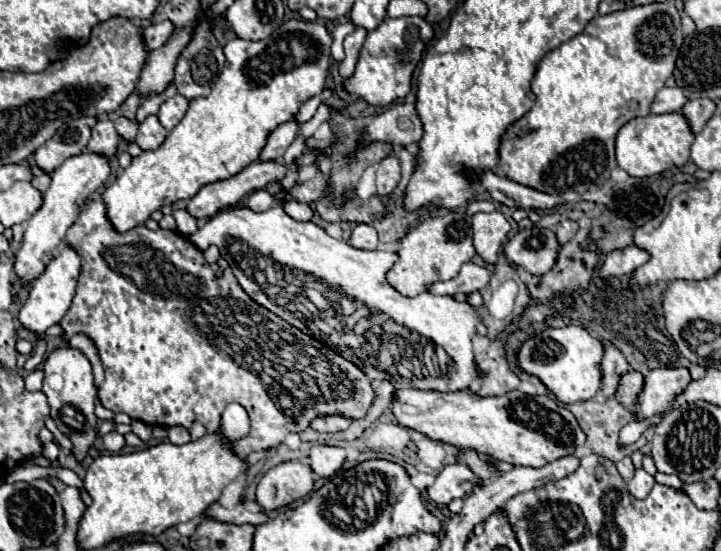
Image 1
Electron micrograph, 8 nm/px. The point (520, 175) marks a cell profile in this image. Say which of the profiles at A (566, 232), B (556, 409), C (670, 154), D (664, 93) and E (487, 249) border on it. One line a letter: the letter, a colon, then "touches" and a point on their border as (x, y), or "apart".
A: apart
B: apart
C: touches (619, 130)
D: touches (654, 97)
E: apart

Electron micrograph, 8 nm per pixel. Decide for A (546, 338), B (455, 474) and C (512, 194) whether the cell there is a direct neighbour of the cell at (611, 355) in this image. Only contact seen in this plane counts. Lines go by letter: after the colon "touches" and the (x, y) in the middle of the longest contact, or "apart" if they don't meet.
A: touches (600, 366)
B: apart
C: apart

